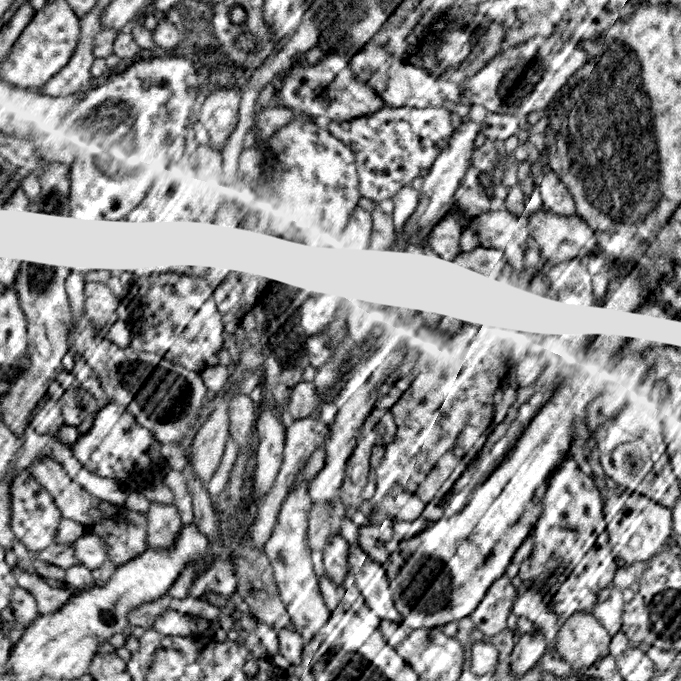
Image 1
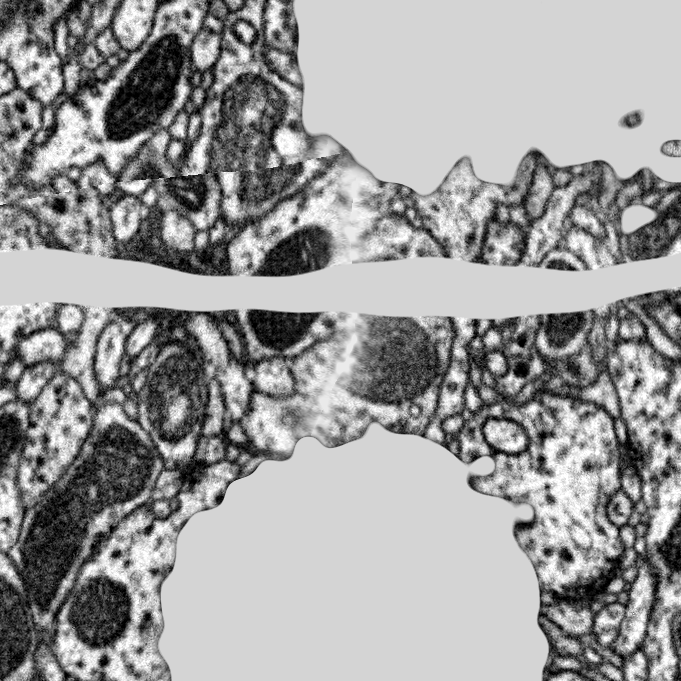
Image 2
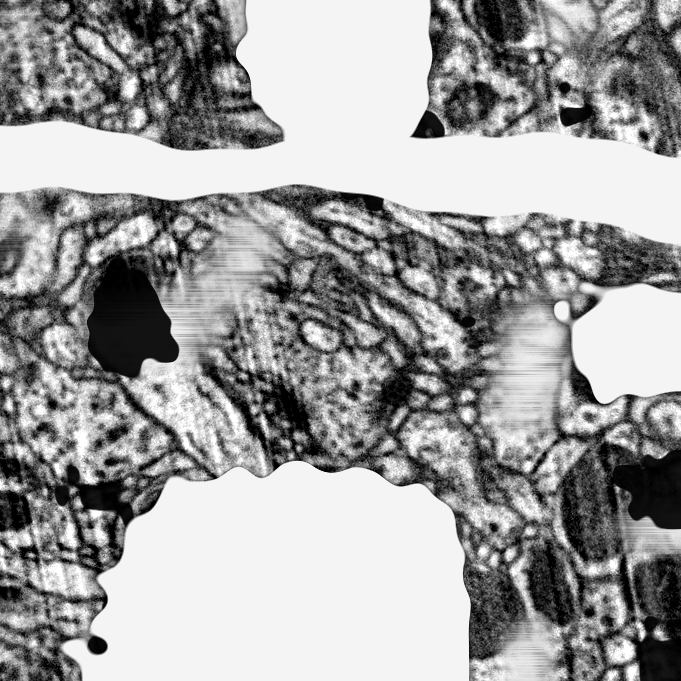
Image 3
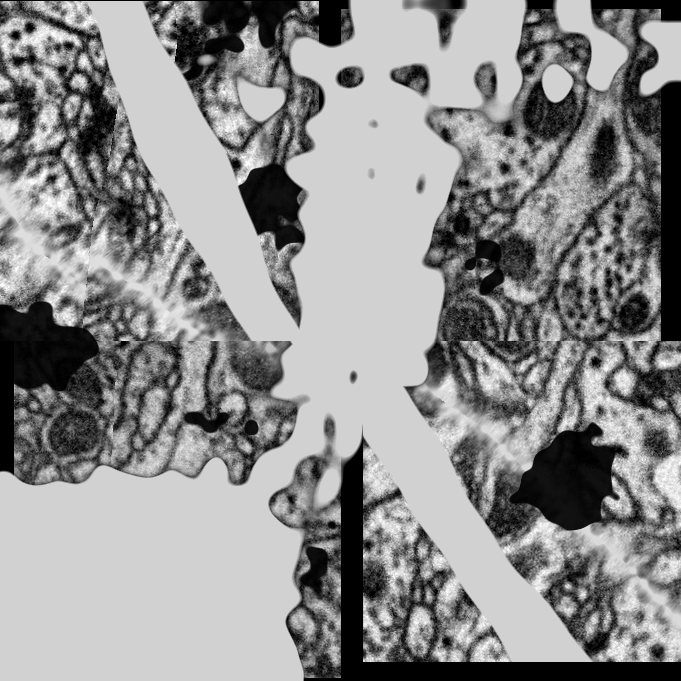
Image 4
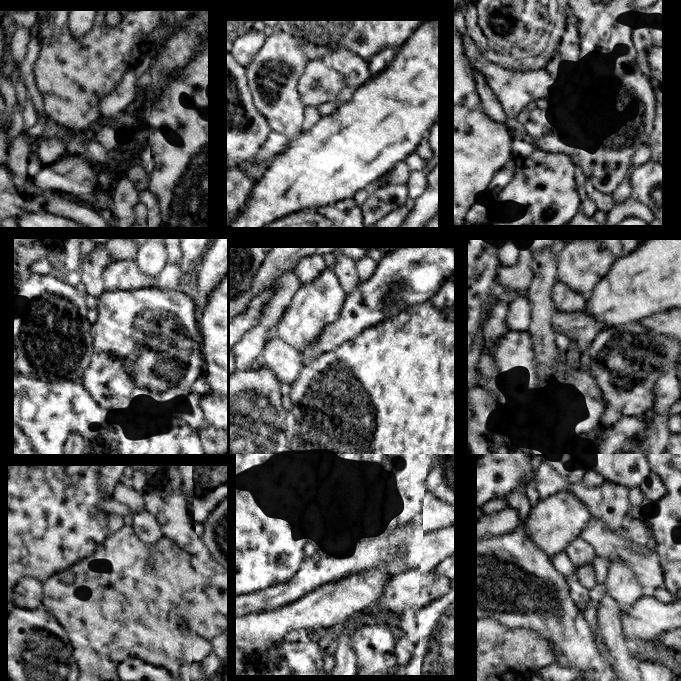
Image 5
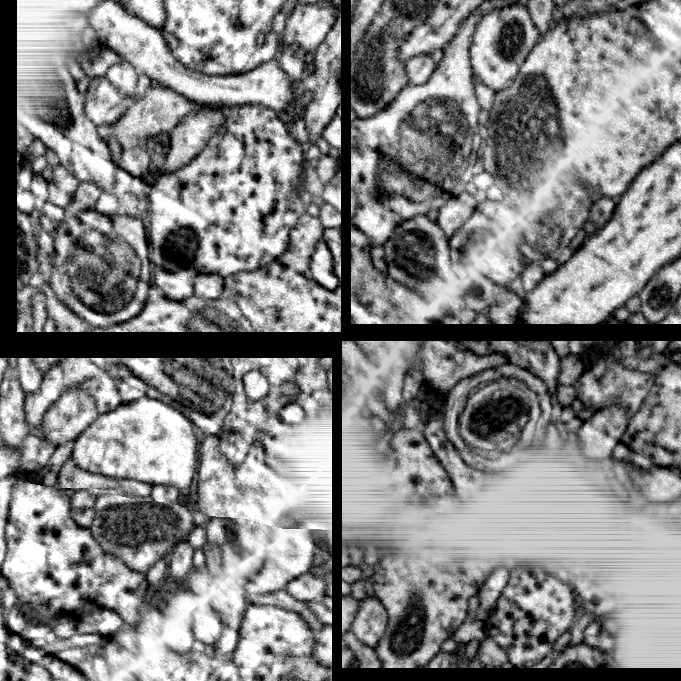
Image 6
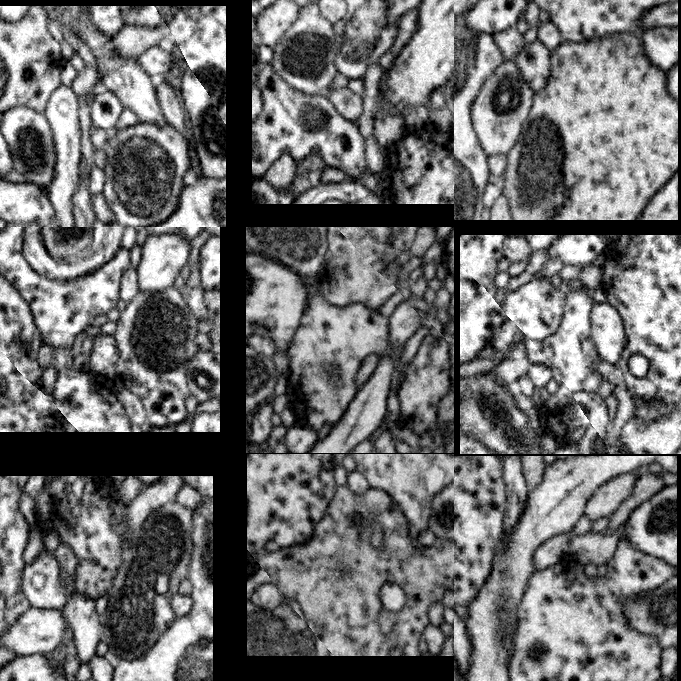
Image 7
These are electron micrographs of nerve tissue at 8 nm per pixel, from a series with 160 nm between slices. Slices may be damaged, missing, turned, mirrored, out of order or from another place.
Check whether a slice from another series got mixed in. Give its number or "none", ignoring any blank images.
none

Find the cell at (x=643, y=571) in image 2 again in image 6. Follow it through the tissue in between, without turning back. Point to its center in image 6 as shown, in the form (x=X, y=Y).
(x=598, y=435)

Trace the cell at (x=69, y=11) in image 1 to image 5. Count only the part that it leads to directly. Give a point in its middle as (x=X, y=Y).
(x=555, y=522)

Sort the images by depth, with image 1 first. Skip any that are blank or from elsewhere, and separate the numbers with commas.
1, 3, 5, 6, 7, 4, 2

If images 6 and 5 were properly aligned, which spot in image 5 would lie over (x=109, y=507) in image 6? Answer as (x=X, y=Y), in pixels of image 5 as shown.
(x=618, y=337)

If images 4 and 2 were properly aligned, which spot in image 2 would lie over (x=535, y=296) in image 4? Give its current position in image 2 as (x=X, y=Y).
(x=107, y=434)

